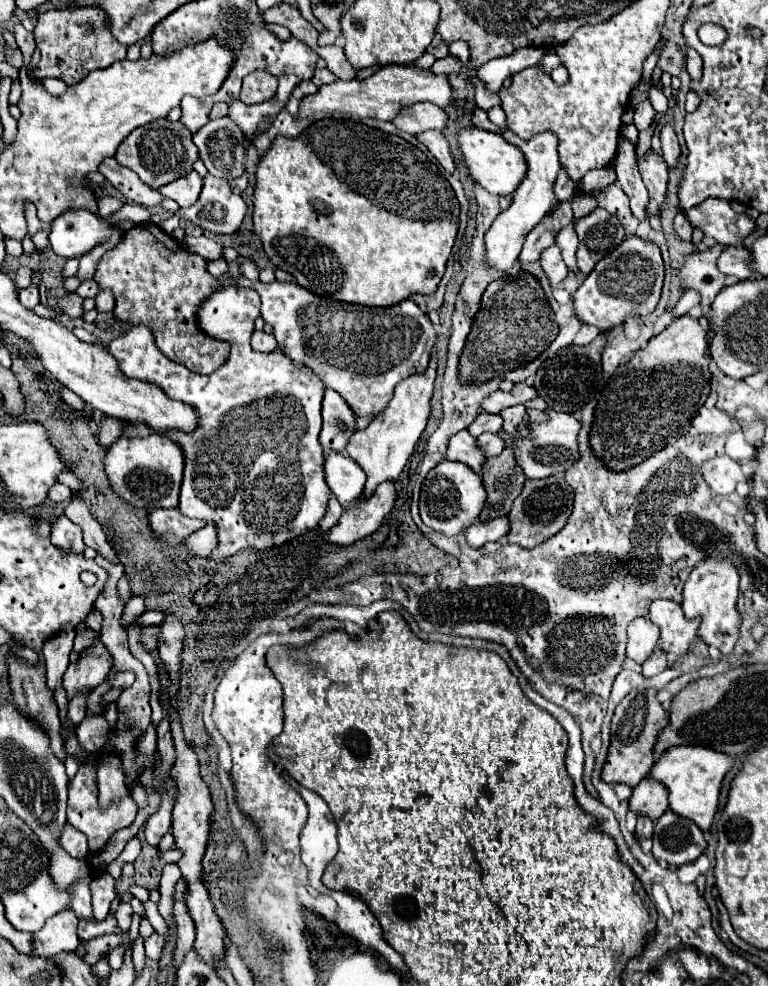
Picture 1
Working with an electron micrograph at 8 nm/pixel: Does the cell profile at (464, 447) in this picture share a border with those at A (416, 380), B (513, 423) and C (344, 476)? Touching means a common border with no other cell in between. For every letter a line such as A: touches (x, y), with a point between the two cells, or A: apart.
A: apart
B: apart
C: apart

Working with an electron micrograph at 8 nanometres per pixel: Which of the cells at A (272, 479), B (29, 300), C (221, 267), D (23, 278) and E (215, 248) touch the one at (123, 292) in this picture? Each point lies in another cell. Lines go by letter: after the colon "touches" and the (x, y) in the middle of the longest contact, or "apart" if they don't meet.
A: touches (201, 330)
B: apart
C: touches (213, 274)
D: apart
E: touches (195, 252)

